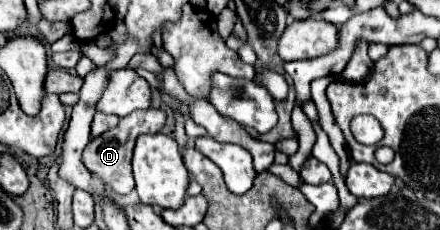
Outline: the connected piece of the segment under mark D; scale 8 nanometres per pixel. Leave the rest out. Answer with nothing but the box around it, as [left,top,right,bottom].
[83,109,165,195]

